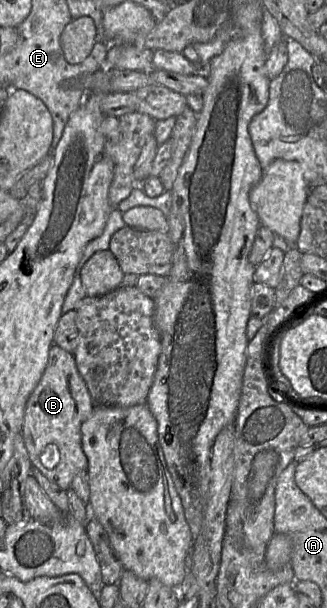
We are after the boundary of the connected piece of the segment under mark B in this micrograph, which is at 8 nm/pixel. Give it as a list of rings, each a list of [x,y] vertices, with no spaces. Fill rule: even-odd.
[[[53,344],[41,380],[27,400],[22,435],[33,467],[65,491],[71,489],[72,481],[79,472],[88,469],[88,459],[82,446],[81,427],[93,410],[93,400],[77,368],[74,355]]]

